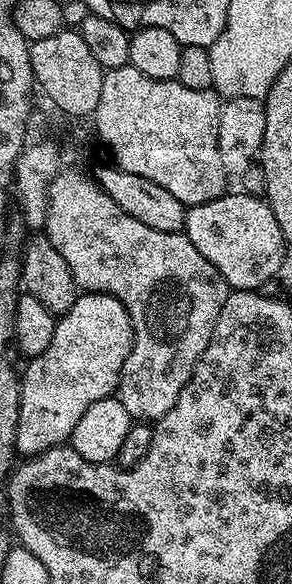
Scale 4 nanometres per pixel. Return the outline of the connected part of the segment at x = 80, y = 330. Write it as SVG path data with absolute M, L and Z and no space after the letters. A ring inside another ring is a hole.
M95 293L77 294L74 305L68 312L59 316L54 329L54 337L46 350L27 360L28 368L23 368L20 381L20 412L18 413L18 433L16 434L16 450L21 456L31 457L49 451L51 447L67 444L74 433L74 425L82 418L82 413L94 405L94 401L109 398L120 384L122 365L126 365L126 357L130 357L132 348L132 322L130 313L122 305L122 301L113 295Z

